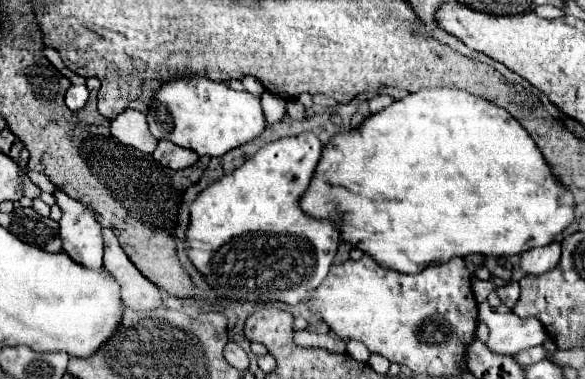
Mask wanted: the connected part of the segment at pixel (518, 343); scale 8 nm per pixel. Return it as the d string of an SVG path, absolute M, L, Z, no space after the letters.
M487 301L478 305L479 321L489 323L487 347L493 353L515 355L527 347L543 345L547 333L537 319L521 319L515 313L499 315Z

